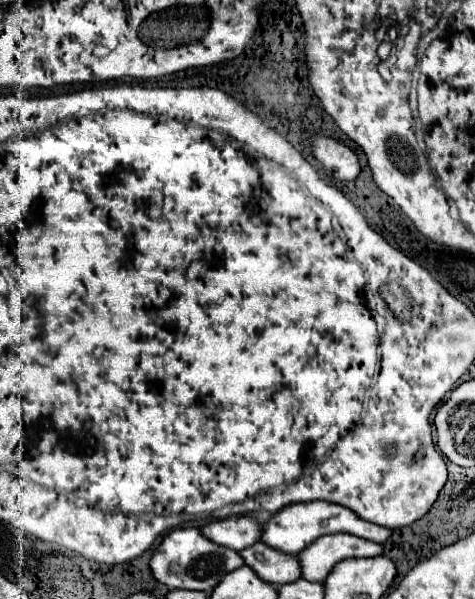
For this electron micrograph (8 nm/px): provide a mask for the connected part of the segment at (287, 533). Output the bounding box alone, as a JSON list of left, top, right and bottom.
[261,501,393,555]

